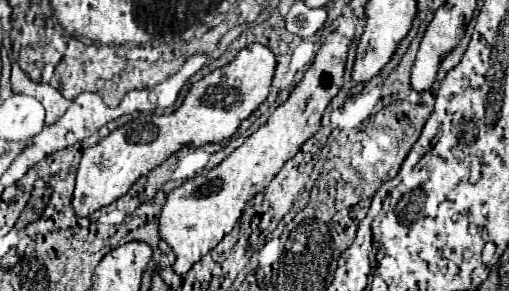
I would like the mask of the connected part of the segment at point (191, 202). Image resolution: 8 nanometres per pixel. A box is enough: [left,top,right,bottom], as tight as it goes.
[159,31,351,275]

